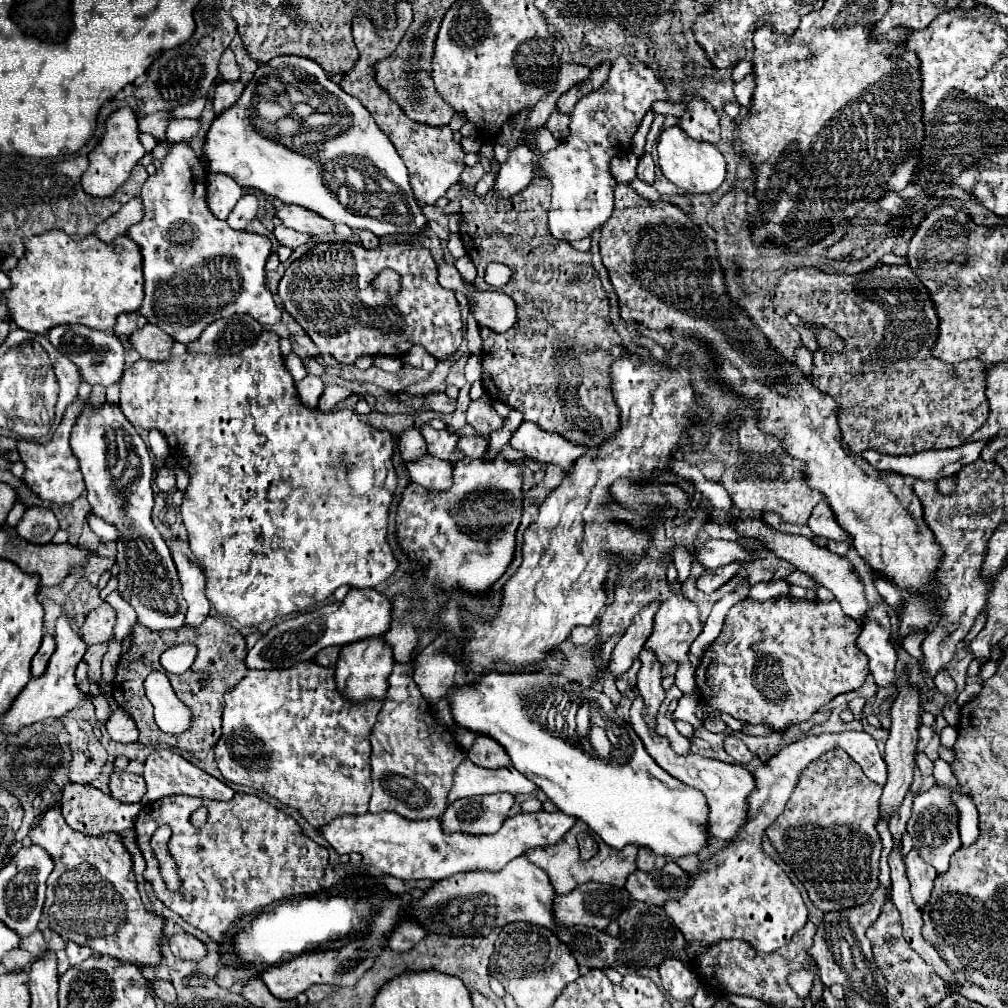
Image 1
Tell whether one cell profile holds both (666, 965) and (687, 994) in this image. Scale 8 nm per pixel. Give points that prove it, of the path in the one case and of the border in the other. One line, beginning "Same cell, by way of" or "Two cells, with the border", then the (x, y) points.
Same cell, by way of (676, 980)

